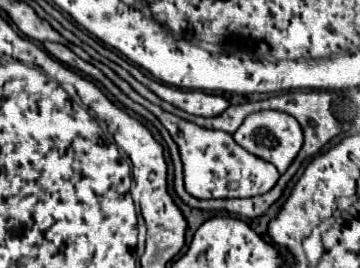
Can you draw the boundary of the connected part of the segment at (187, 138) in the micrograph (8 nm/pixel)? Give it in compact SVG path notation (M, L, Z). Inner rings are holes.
M103 67L103 73L133 101L141 103L143 107L147 107L151 113L155 113L161 123L167 127L167 131L171 133L173 141L179 145L179 153L183 159L183 169L185 169L185 187L187 191L191 191L191 195L197 195L199 199L227 199L227 197L255 197L255 195L263 195L267 193L279 179L279 171L263 161L257 159L255 155L251 155L249 151L243 151L243 147L239 147L235 143L235 139L225 133L225 131L213 131L213 129L203 129L203 127L187 127L185 119L179 119L171 113L165 113L161 107L153 105L151 101L143 99L127 81L123 81L119 75L115 75L111 69ZM227 181L237 181L239 189L231 191L227 189Z

